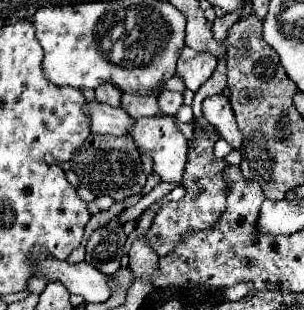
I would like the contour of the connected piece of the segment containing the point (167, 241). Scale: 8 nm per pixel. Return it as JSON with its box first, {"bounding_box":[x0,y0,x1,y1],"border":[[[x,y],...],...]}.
{"bounding_box":[147,131,227,255],"border":[[[203,131],[201,139],[197,139],[197,135],[193,135],[193,139],[189,141],[185,181],[183,181],[183,187],[187,189],[187,193],[181,201],[177,201],[177,203],[173,201],[173,203],[167,203],[165,207],[161,207],[153,219],[153,225],[147,231],[151,249],[157,255],[167,255],[175,247],[175,243],[181,239],[183,233],[187,233],[191,229],[211,227],[217,221],[217,217],[225,211],[225,181],[221,177],[221,171],[227,167],[227,163],[223,159],[213,157],[213,145],[217,139],[219,139],[217,133],[213,133],[209,137]]]}

